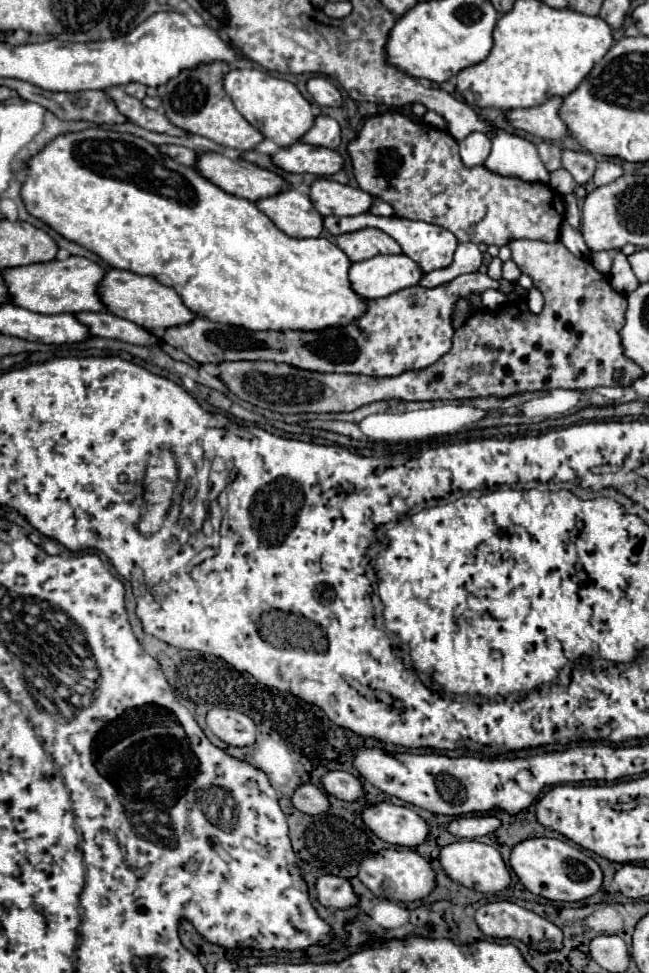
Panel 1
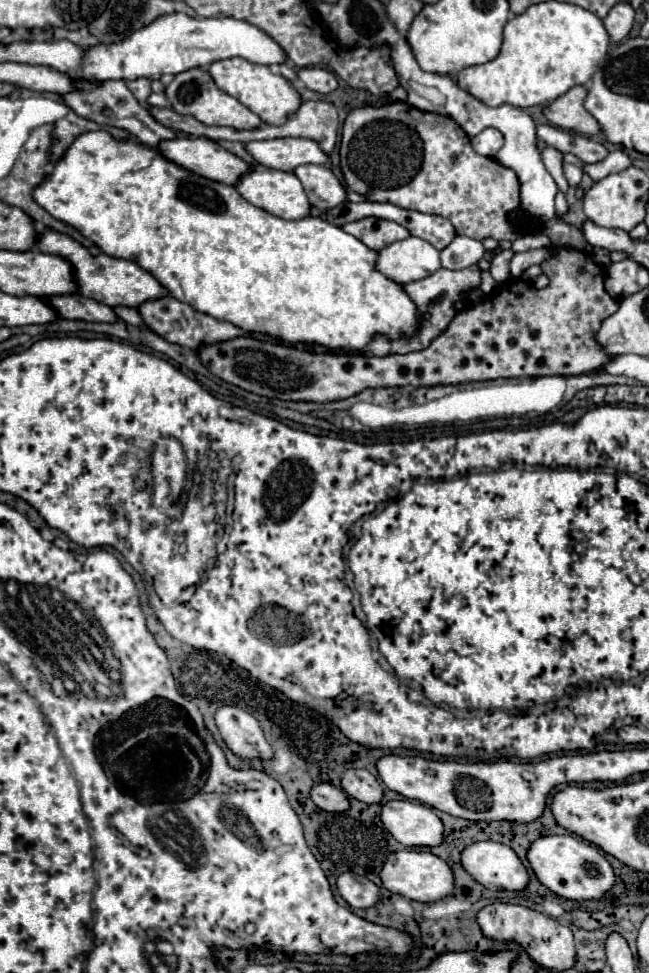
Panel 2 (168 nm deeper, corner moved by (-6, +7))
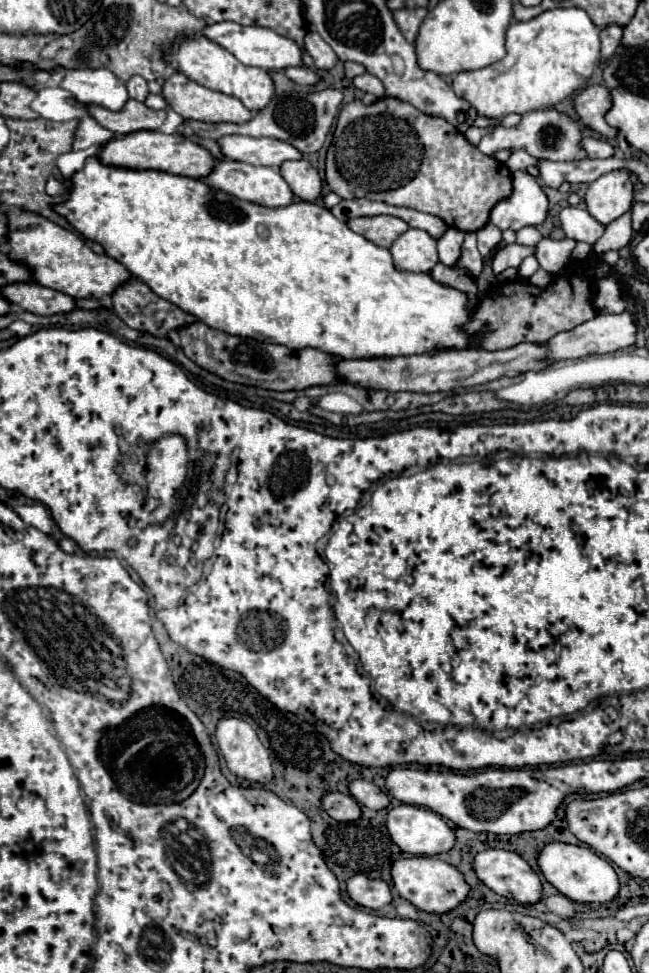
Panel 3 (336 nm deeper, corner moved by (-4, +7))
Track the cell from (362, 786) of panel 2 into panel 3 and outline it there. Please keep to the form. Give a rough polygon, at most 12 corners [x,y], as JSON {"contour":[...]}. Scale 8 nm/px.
{"contour":[[364,778],[352,780],[348,792],[370,810],[390,804],[386,792]]}

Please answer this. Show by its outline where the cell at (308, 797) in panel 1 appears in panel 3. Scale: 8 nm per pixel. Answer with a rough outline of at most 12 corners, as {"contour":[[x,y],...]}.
{"contour":[[350,794],[322,796],[322,808],[338,822],[360,818],[360,806]]}

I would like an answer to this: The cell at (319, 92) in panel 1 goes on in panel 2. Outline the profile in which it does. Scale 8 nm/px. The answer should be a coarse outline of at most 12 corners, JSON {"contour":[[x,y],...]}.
{"contour":[[300,68],[308,90],[330,94],[338,86],[326,68]]}

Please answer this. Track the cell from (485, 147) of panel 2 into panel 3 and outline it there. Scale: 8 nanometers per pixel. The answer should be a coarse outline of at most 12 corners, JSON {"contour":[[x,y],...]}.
{"contour":[[556,110],[494,128],[478,150],[528,148],[544,160],[580,160],[580,128]]}

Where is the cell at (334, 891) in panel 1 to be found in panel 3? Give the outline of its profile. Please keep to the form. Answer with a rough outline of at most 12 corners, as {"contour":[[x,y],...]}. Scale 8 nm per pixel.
{"contour":[[364,874],[348,878],[348,896],[358,906],[378,910],[392,902],[384,880]]}

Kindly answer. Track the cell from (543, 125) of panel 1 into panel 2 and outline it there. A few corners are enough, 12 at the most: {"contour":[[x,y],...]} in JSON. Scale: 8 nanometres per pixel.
{"contour":[[574,86],[546,106],[550,124],[586,136],[602,132],[584,108],[588,90]]}

